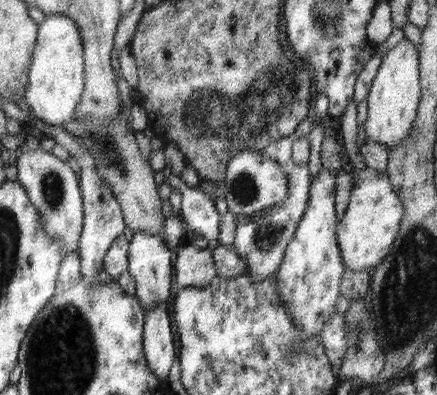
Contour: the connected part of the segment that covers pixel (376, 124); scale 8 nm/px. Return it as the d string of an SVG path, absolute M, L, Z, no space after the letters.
M404 38L383 55L382 63L367 97L367 120L364 123L367 138L379 142L389 151L397 144L405 142L417 121L421 94L420 52Z

